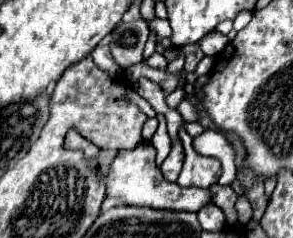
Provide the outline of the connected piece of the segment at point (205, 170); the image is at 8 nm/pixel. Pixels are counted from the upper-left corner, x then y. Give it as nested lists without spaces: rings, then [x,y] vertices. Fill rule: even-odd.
[[[184,126],[180,127],[178,136],[185,151],[184,167],[178,177],[178,185],[180,187],[210,187],[212,183],[216,183],[222,173],[220,161],[198,155],[192,147],[192,137],[186,132]]]

